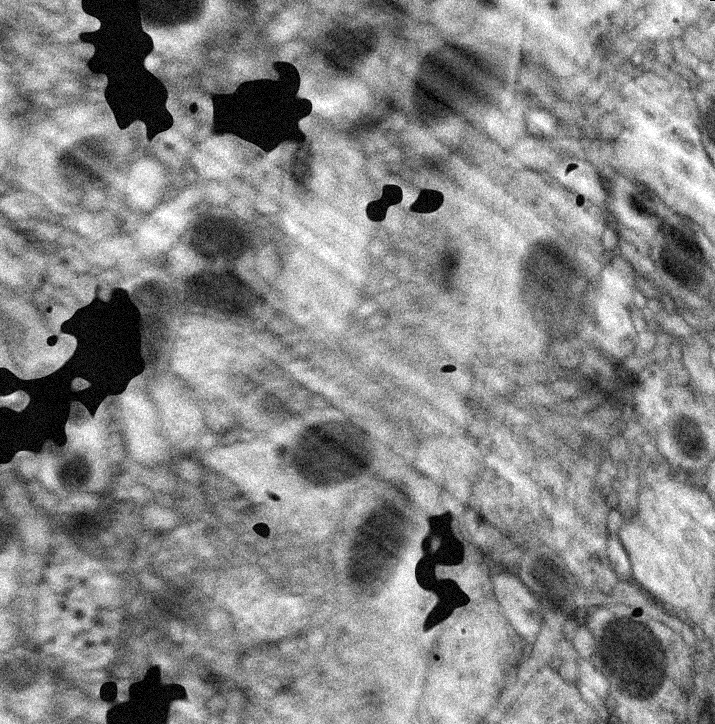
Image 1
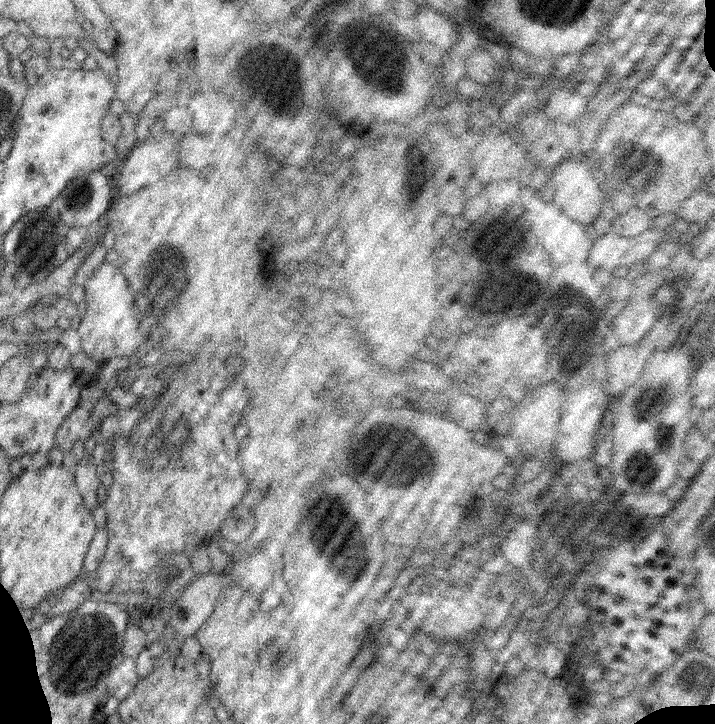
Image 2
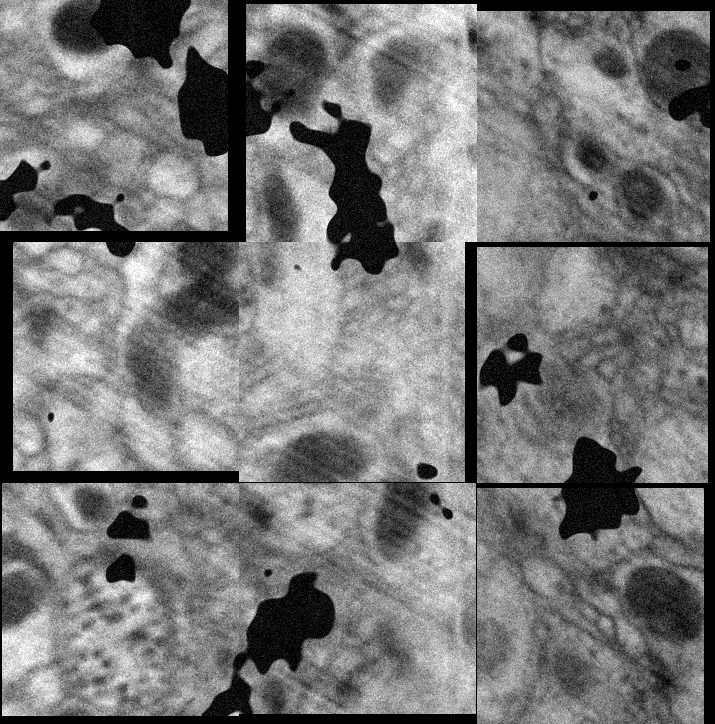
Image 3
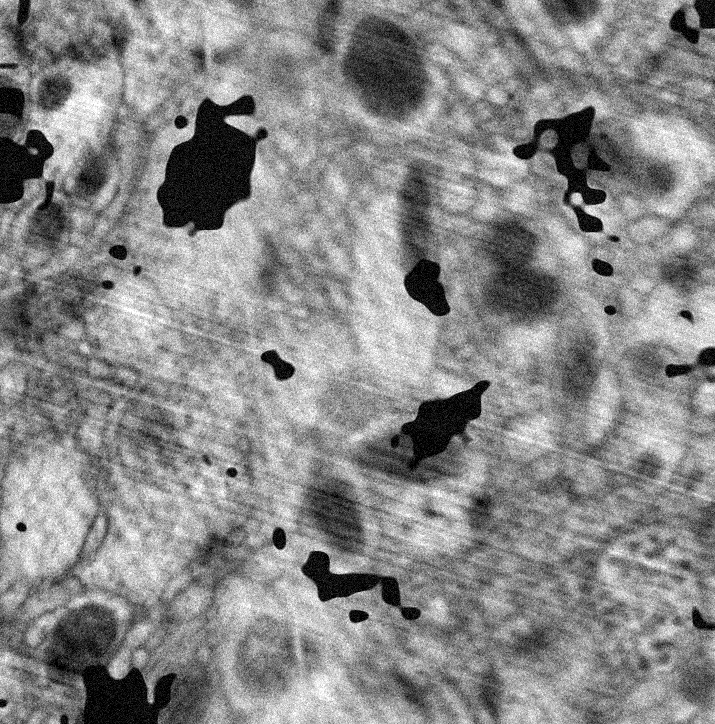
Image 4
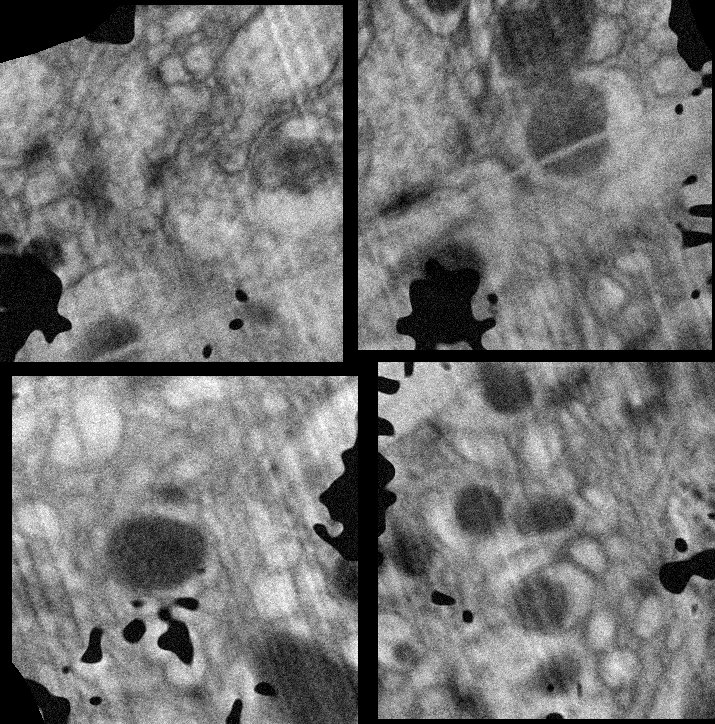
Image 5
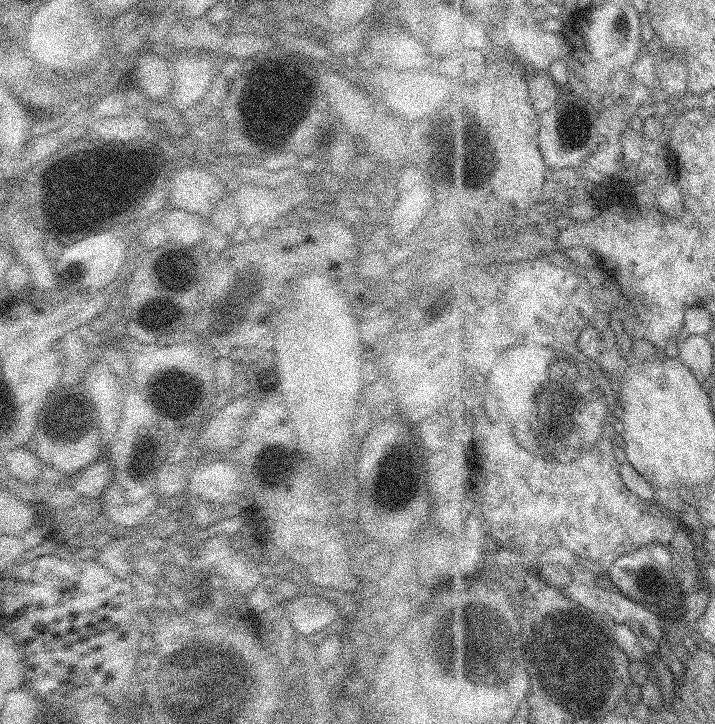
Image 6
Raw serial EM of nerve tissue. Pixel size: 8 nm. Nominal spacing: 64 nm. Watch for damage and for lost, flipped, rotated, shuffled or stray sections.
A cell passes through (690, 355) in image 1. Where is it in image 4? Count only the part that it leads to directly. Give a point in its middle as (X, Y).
(11, 389)

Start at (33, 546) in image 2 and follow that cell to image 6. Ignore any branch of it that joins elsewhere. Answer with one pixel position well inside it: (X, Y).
(671, 434)

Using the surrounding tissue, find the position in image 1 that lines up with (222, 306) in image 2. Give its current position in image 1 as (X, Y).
(492, 307)

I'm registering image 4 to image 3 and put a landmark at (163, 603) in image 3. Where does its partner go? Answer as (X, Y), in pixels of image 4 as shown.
(588, 578)

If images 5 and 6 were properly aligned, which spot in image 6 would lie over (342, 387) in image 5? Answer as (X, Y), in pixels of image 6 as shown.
(357, 333)

